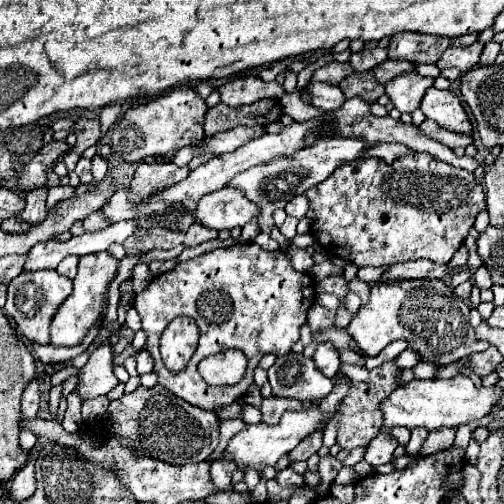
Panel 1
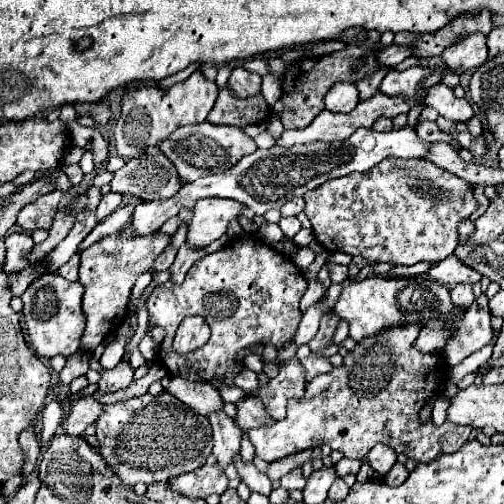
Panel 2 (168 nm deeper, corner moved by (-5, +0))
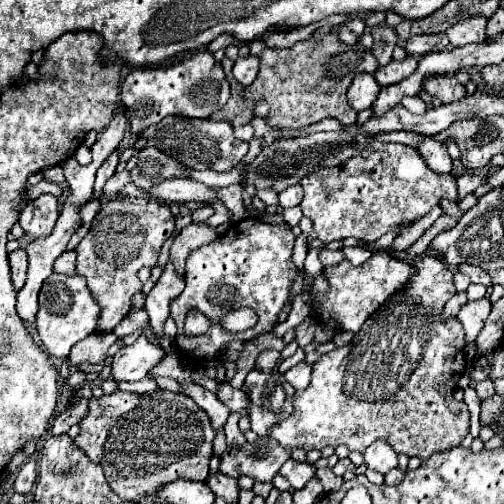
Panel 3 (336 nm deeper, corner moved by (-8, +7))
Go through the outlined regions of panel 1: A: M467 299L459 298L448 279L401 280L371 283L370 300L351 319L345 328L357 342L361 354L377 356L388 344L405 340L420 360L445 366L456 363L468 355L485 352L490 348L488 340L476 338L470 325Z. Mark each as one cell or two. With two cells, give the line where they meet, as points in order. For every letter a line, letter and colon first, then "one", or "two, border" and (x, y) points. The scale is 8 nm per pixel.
A: one

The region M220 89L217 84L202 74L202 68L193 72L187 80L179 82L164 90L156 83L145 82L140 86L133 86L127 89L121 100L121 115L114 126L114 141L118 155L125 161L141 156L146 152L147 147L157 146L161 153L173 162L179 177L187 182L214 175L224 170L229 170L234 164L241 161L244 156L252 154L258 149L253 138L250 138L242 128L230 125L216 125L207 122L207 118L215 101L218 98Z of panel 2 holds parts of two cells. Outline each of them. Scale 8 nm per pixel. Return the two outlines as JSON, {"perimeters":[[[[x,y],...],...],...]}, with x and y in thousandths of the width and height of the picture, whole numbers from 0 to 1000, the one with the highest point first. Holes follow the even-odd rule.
{"perimeters":[[[[401,135],[371,159],[325,179],[310,165],[288,163],[252,177],[240,198],[240,228],[226,250],[226,280],[234,308],[248,319],[280,310],[292,292],[317,288],[321,278],[357,250],[403,244],[427,210],[437,177],[401,147]]],[[[411,240],[395,246],[357,250],[333,274],[321,278],[312,294],[343,321],[355,351],[371,361],[425,347],[454,337],[484,310],[512,296],[502,274],[496,274],[480,254],[456,248],[429,248]]]]}

